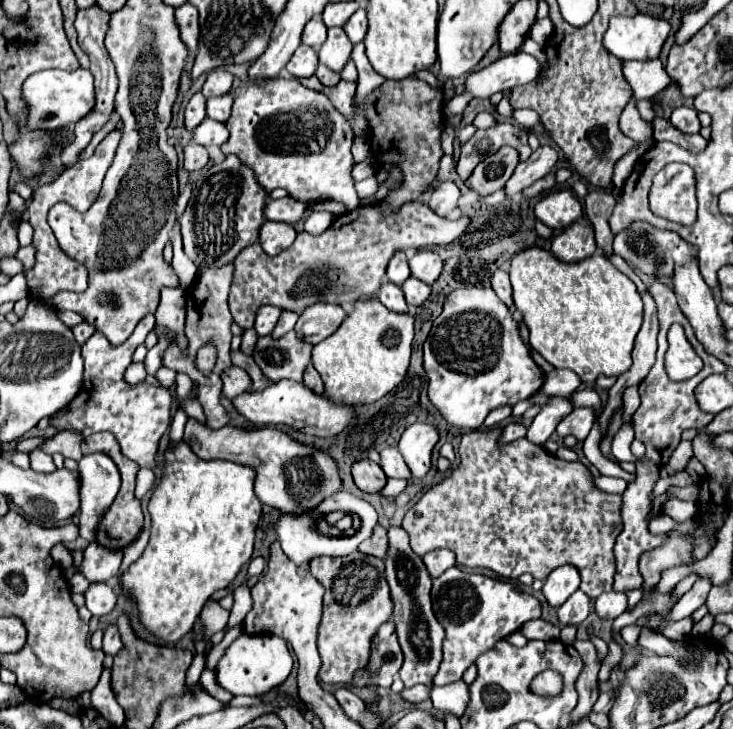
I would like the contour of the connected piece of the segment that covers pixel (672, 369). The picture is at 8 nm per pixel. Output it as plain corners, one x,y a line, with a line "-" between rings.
673,324
669,328
667,338
669,338
669,350
665,354
667,374
673,380
685,380
685,378
697,374
703,368
703,362
691,348
691,344
687,342
687,338
681,330
681,324

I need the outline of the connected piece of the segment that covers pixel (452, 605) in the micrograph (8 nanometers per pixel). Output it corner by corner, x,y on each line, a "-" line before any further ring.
449,568
433,580
431,598
433,612
439,624
445,628
443,662
433,680
435,686
445,686
459,680
479,654
491,650
491,646
495,646
499,640
519,630
523,622
541,616
541,604
533,594
509,582
479,574
467,574
459,568

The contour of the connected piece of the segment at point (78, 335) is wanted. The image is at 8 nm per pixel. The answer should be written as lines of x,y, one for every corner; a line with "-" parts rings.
83,322
83,324
77,324
77,326
73,326
71,328
73,330
73,334
75,334
75,340
79,342
79,344
85,344
87,342
87,338
95,332
93,330
93,326
89,326
87,322

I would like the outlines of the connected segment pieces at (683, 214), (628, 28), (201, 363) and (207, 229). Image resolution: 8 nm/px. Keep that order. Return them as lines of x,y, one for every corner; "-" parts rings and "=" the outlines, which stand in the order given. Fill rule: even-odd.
667,164
653,178
649,202
655,216
685,226
693,224
697,218
693,168
687,164
=
645,14
633,18
617,16
609,22
603,44
621,60
657,60
669,36
669,22
=
209,342
209,344
203,344
199,350
197,350
197,356
195,356
195,364
201,372
209,374
215,366
215,346
=
229,154
221,164
213,164
205,176
195,182
189,206
179,220
185,254
195,264
211,262
209,266
223,266
231,262
241,248
259,240
267,198
269,194
257,182
255,172
241,164
237,156

